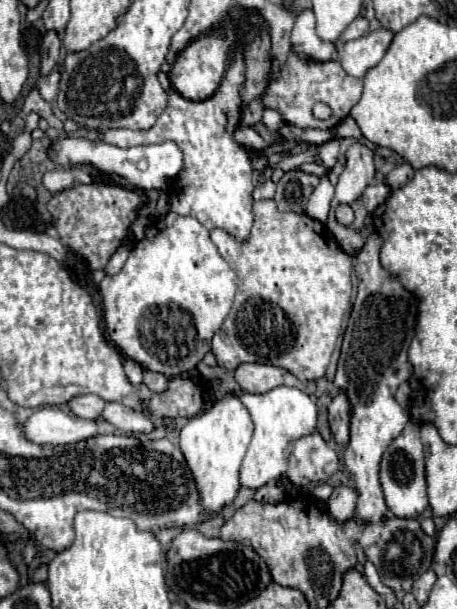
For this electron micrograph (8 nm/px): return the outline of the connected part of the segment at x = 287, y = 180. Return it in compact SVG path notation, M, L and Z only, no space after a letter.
M287 171L283 179L277 183L277 193L275 193L275 203L279 211L297 211L305 213L307 209L307 199L317 187L319 177L317 175L307 175L303 171Z

